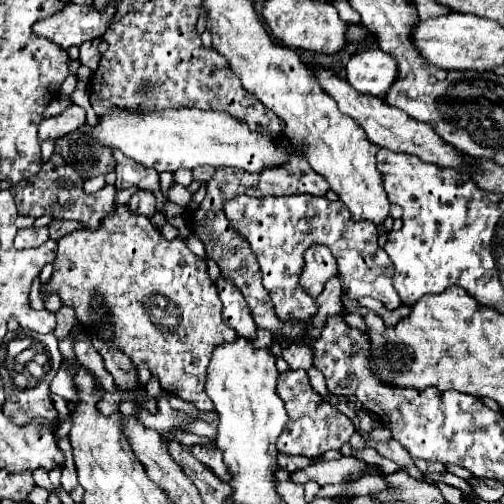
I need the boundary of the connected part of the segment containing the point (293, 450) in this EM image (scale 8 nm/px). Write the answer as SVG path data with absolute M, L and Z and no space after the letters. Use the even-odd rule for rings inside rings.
M289 370L285 374L279 374L277 382L277 394L285 402L289 422L277 438L277 450L285 454L301 454L311 460L319 458L327 450L341 450L343 444L349 442L349 438L355 432L355 426L351 418L347 418L343 412L333 408L329 402L325 402L309 384L309 376L305 370Z

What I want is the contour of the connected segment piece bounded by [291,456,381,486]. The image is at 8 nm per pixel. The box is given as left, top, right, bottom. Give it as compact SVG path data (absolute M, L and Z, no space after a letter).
M341 456L339 460L313 462L311 466L293 472L291 478L297 484L315 480L319 486L325 486L325 484L341 484L341 482L357 480L365 474L381 474L381 468L375 464L367 464L353 456Z

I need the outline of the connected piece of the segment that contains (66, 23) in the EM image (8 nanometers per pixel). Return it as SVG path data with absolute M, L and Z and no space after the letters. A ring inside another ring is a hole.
M69 4L57 14L35 22L33 34L43 36L67 50L71 46L81 46L89 38L105 34L111 14L113 14L113 6L101 12L97 8Z

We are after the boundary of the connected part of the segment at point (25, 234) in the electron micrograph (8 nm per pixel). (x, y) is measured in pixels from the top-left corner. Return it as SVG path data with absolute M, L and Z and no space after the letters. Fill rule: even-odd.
M25 228L25 230L19 230L17 236L15 236L15 248L17 250L25 250L25 248L37 248L41 246L43 242L49 240L49 232L47 228Z

